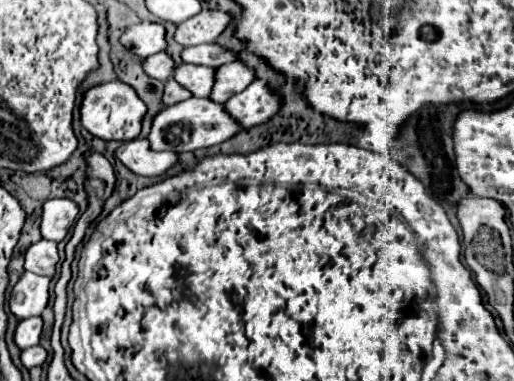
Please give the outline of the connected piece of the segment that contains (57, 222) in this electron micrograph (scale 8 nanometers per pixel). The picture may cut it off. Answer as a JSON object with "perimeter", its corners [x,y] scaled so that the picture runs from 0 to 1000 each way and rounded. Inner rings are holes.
{"perimeter":[[[91,522],[84,533],[80,596],[76,596],[84,627],[111,633],[111,638],[126,627],[150,564],[154,564],[154,549],[138,522]]]}

